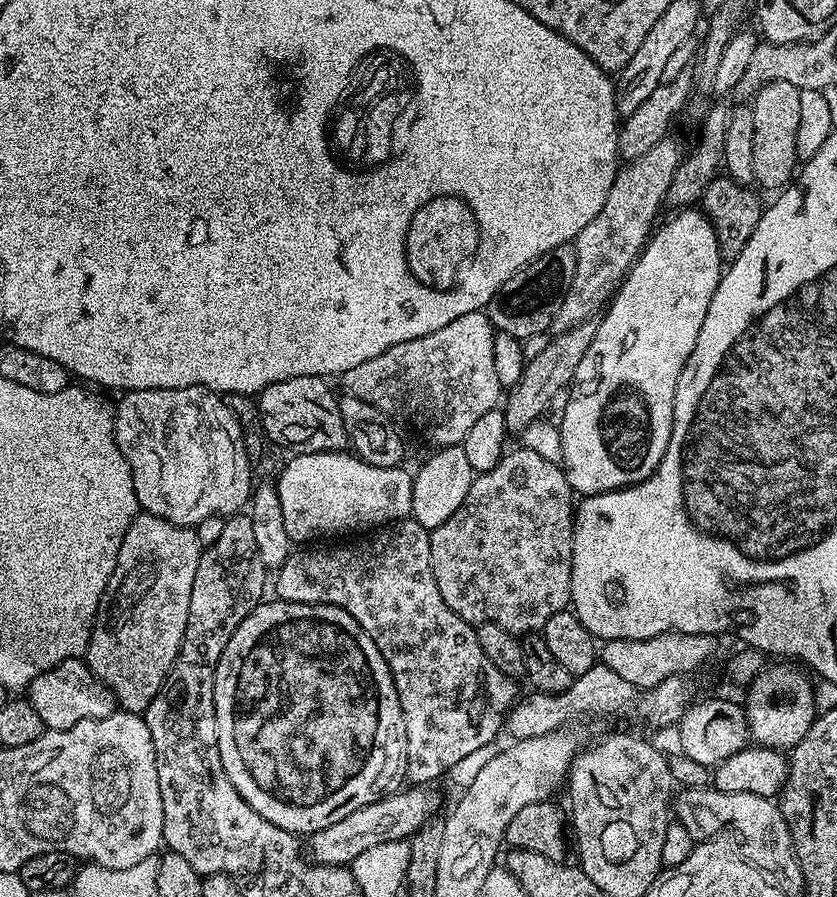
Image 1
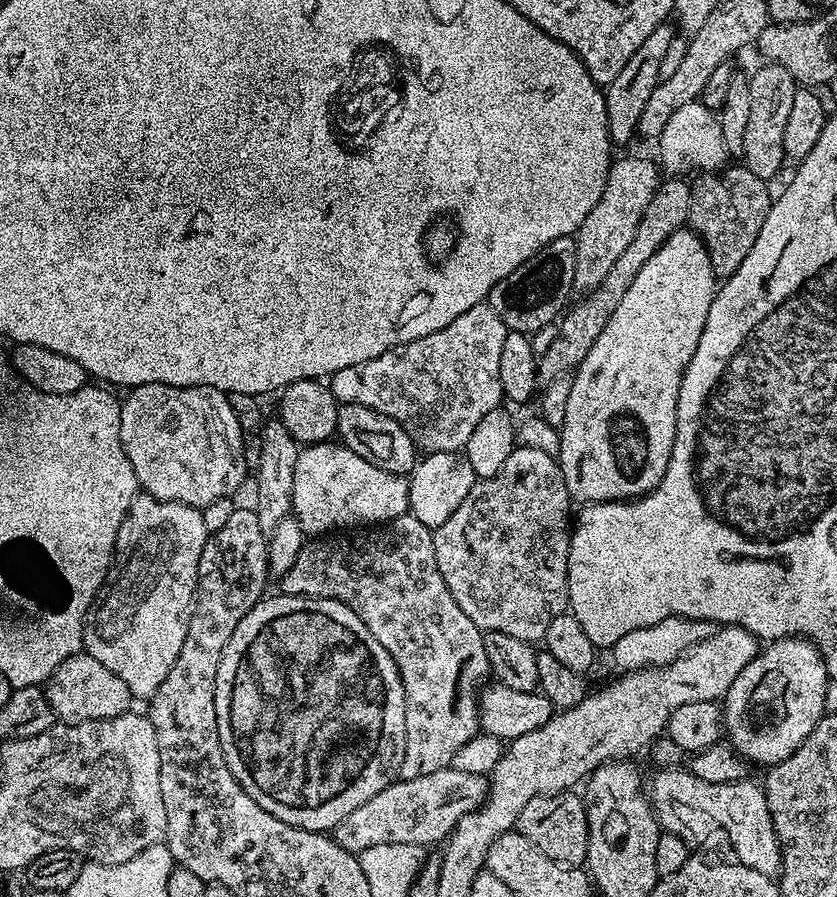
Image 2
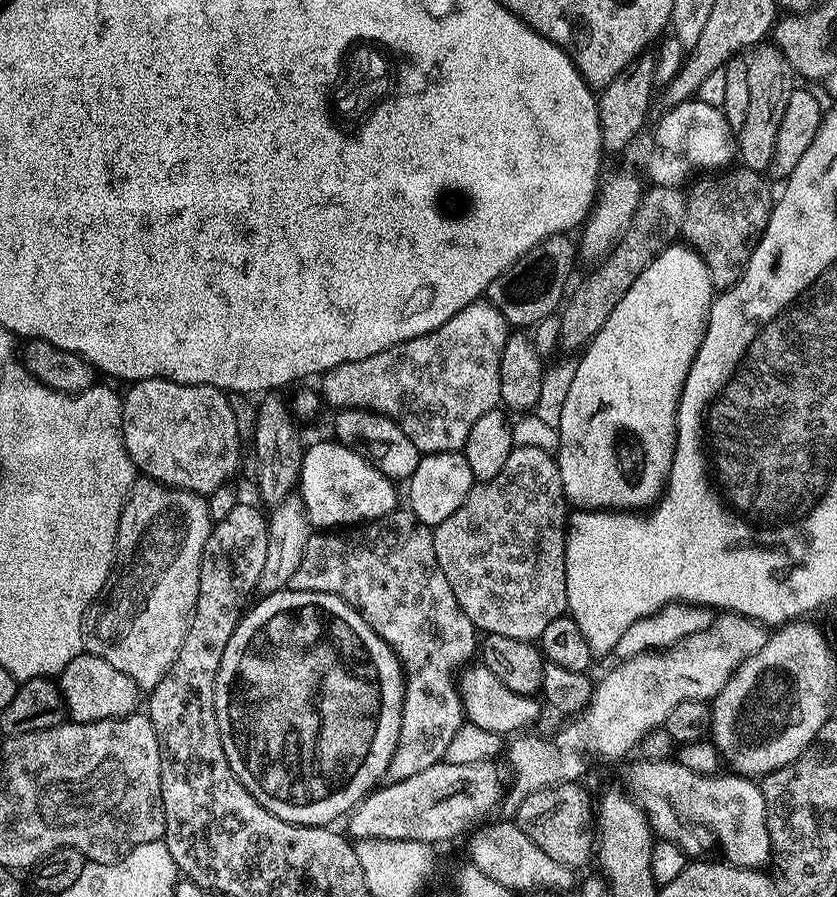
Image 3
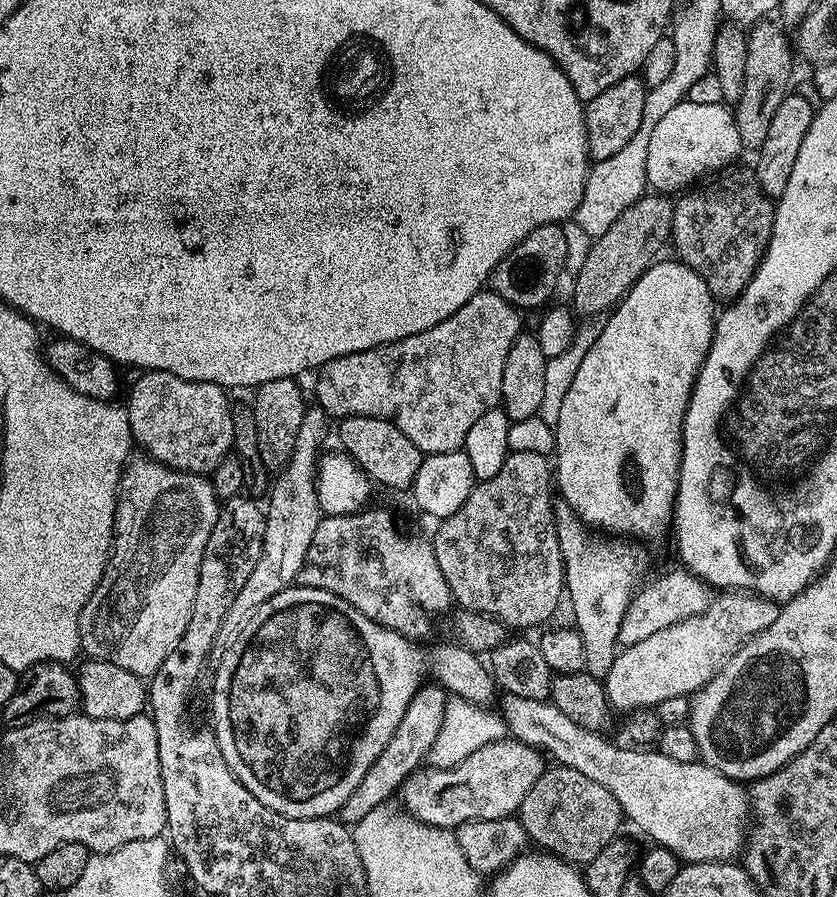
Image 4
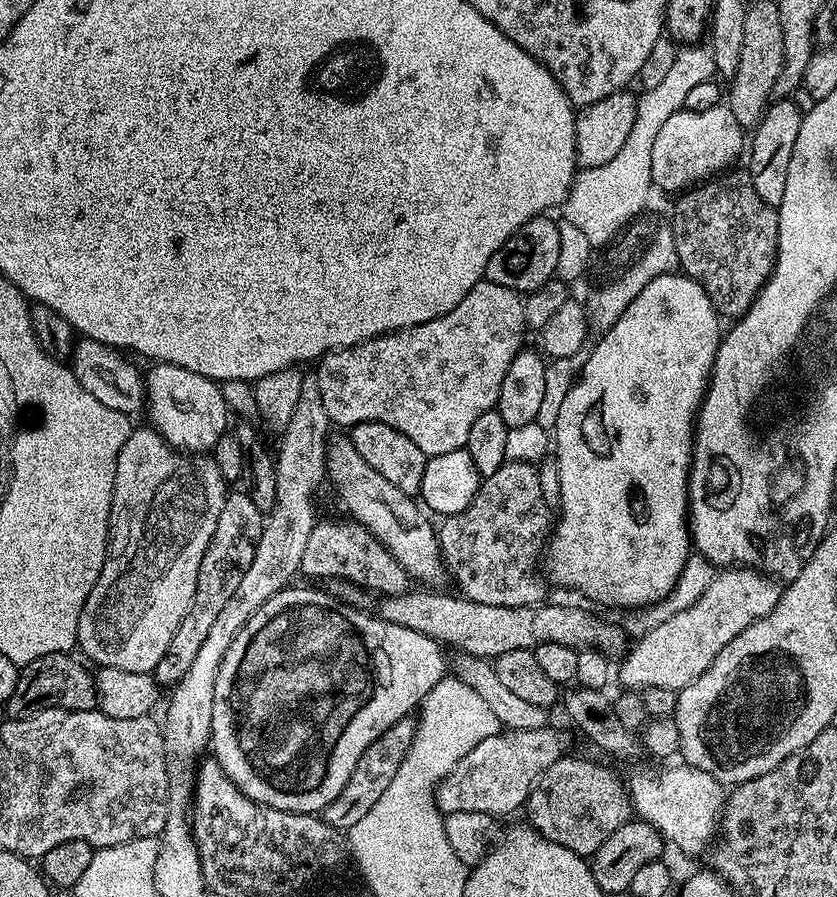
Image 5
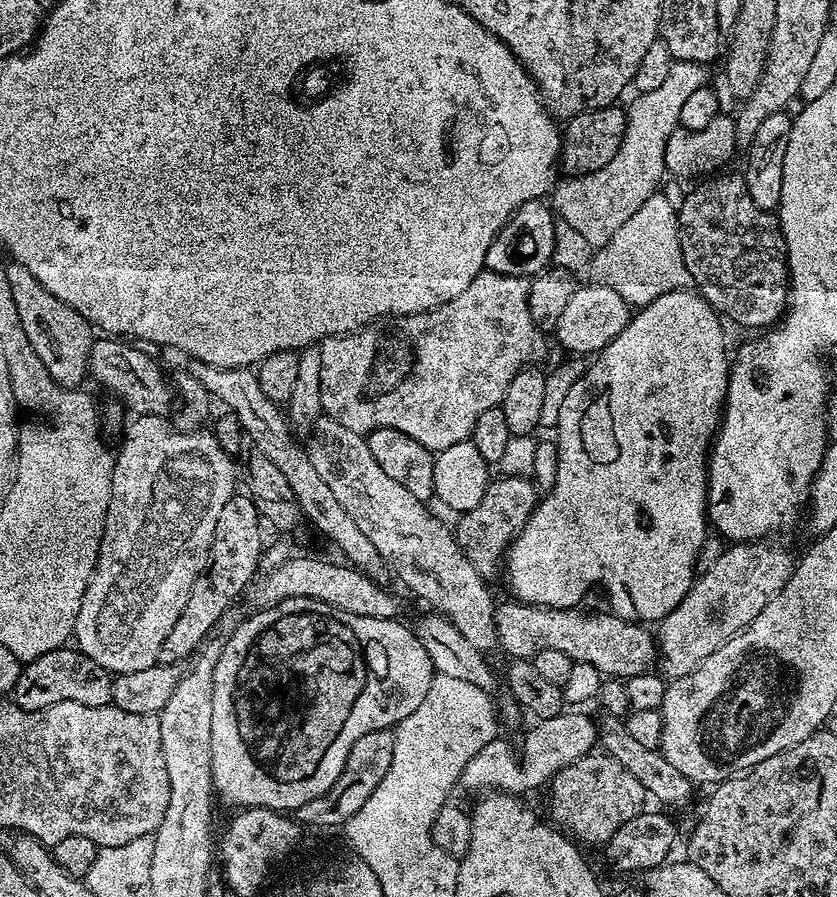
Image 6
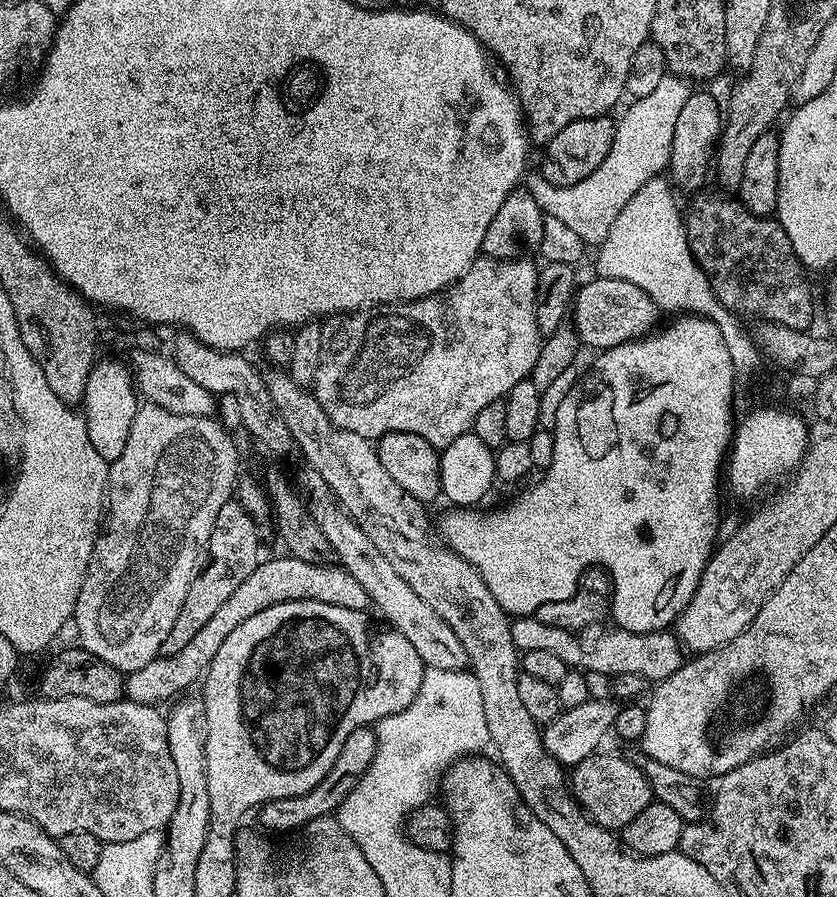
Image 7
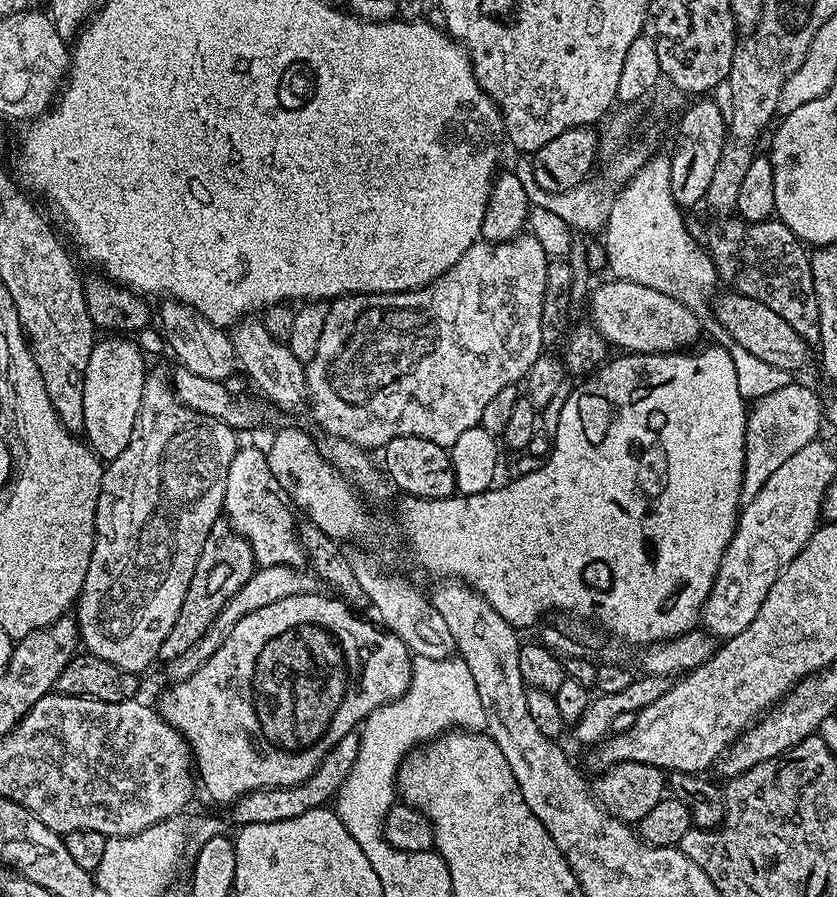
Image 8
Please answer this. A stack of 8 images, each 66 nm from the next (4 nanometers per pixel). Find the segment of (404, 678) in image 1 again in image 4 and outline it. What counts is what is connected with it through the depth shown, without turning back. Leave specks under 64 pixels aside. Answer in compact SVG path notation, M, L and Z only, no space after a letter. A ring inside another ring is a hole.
M372 511L351 512L348 516L321 515L318 530L314 530L314 538L310 538L310 550L306 550L306 558L302 562L302 570L298 577L299 587L326 590L330 594L353 604L359 612L366 614L366 618L370 618L375 624L381 624L383 628L393 628L394 631L407 636L413 642L424 642L420 640L426 639L432 632L432 612L444 612L448 607L453 607L454 601L450 594L450 586L446 586L446 578L442 578L442 570L438 570L438 558L434 558L434 550L425 537L423 540L420 536L407 536L406 533L400 532L395 518L390 513ZM421 687L420 691L414 694L402 722L398 722L398 730L394 730L394 738L390 738L386 750L382 750L374 766L366 770L366 778L362 778L358 790L354 790L354 794L341 806L338 816L343 823L354 826L362 822L362 818L366 818L370 810L387 805L388 799L391 796L395 797L403 788L405 780L428 760L430 750L434 746L434 738L438 738L438 730L442 726L446 703L443 687L442 689L428 687Z

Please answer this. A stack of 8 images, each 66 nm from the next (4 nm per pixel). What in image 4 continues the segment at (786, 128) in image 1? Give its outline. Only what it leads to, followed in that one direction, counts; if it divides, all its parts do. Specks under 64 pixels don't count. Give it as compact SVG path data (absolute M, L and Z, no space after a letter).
M765 18L757 22L757 24L751 25L750 31L747 33L748 45L746 46L746 82L742 82L742 98L734 105L734 113L738 126L738 133L741 139L741 146L744 150L758 150L762 146L762 142L766 142L766 133L770 130L770 122L774 119L774 110L778 110L778 105L782 103L782 98L786 98L790 91L790 85L788 83L792 80L792 56L794 57L794 48L790 43L790 36L783 32L785 29L781 27L779 23L775 24L775 19Z

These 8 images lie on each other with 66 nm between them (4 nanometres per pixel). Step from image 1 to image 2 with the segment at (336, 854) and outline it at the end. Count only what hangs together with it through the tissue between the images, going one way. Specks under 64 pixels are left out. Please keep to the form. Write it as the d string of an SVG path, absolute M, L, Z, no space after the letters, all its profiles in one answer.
M451 766L409 780L389 782L370 802L346 814L334 829L334 838L348 852L357 854L379 844L439 845L458 826L463 816L476 811L488 794L488 780L481 773L458 770Z

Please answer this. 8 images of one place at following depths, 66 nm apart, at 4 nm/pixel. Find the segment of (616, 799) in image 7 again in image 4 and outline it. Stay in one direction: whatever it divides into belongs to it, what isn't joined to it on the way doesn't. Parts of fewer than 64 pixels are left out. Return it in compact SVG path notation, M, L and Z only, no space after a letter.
M556 764L547 767L536 779L530 794L526 794L526 798L520 804L518 819L529 841L537 849L559 856L560 859L567 860L573 866L585 866L598 857L608 843L617 839L619 832L616 831L620 828L622 813L614 794L606 790L606 786L598 786L598 782L590 782L590 778L579 774L578 770L572 767Z

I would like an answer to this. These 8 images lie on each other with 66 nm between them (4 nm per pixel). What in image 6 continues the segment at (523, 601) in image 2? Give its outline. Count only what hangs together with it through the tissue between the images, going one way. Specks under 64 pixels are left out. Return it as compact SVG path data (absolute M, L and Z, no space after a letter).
M500 474L489 483L478 506L459 517L460 521L454 524L456 541L480 576L491 578L496 571L501 571L509 544L524 529L524 523L530 518L537 503L538 489L529 477Z

